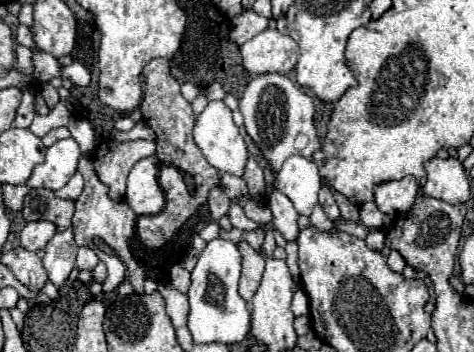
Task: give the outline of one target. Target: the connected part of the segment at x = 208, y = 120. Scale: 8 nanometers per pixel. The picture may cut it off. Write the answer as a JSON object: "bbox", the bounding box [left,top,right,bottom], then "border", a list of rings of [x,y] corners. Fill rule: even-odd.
{"bbox":[194,100,248,176],"border":[[[222,100],[208,102],[208,106],[204,108],[204,112],[196,118],[196,124],[194,124],[194,140],[196,140],[198,148],[202,150],[202,154],[206,156],[206,160],[214,168],[218,168],[222,174],[228,172],[228,174],[234,174],[234,176],[242,176],[248,150],[246,150],[244,138],[240,136],[238,126],[232,120],[232,110]]]}

